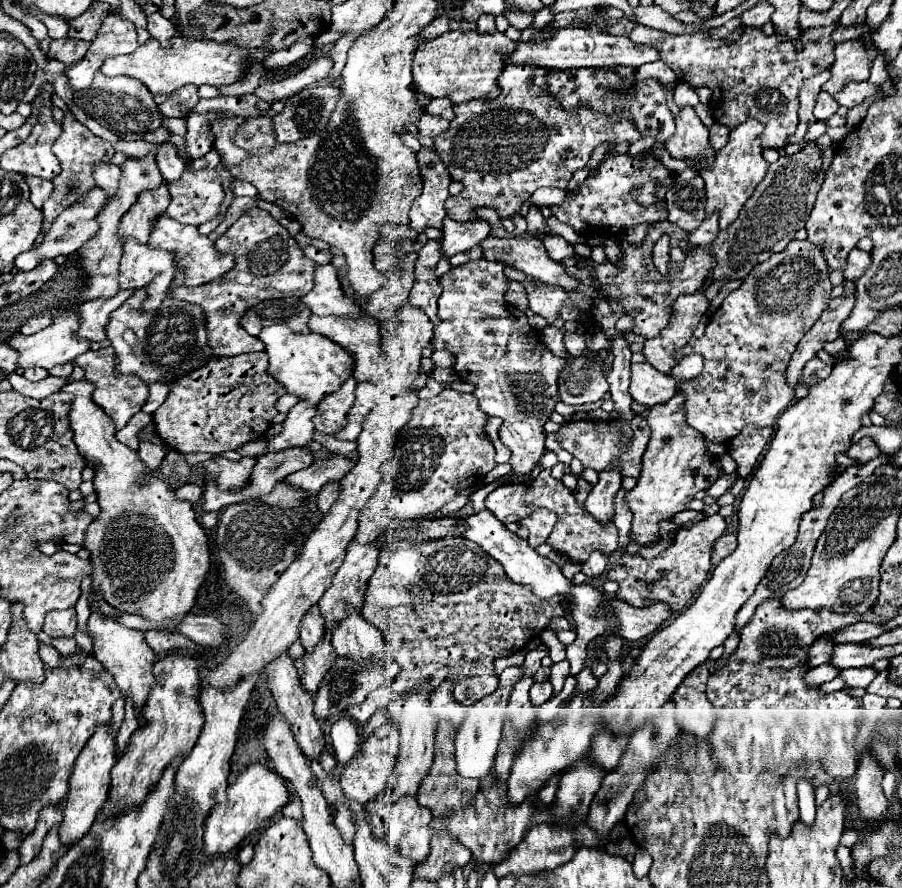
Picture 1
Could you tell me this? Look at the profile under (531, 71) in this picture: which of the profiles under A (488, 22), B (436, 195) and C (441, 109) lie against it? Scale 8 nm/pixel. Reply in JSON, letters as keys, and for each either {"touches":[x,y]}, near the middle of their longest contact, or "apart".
{"A":"apart","B":{"touches":[443,162]},"C":{"touches":[453,112]}}

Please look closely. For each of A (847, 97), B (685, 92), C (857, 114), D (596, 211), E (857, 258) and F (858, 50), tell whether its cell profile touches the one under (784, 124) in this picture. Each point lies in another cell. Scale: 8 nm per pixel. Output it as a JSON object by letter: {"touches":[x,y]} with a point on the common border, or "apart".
{"A":"apart","B":{"touches":[687,83]},"C":"apart","D":"apart","E":"apart","F":{"touches":[833,54]}}

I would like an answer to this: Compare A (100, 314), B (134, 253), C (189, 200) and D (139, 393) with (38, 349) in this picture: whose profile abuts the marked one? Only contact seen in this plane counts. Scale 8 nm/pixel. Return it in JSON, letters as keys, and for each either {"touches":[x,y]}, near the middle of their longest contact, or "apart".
{"A":{"touches":[78,328]},"B":"apart","C":"apart","D":{"touches":[82,354]}}

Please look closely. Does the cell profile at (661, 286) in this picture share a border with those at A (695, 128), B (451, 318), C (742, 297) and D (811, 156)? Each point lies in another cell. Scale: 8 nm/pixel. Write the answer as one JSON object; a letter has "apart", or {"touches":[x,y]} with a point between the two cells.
{"A":"apart","B":{"touches":[504,275]},"C":"apart","D":{"touches":[713,261]}}

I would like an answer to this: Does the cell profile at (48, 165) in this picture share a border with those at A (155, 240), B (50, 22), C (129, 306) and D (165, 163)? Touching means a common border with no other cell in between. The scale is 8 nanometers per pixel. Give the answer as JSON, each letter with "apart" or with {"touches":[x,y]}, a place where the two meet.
{"A":"apart","B":"apart","C":"apart","D":"apart"}

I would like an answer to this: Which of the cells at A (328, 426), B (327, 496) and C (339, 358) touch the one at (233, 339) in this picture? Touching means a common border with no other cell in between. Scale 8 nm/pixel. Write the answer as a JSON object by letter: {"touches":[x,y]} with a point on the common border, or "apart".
{"A":"apart","B":"apart","C":{"touches":[262,342]}}

